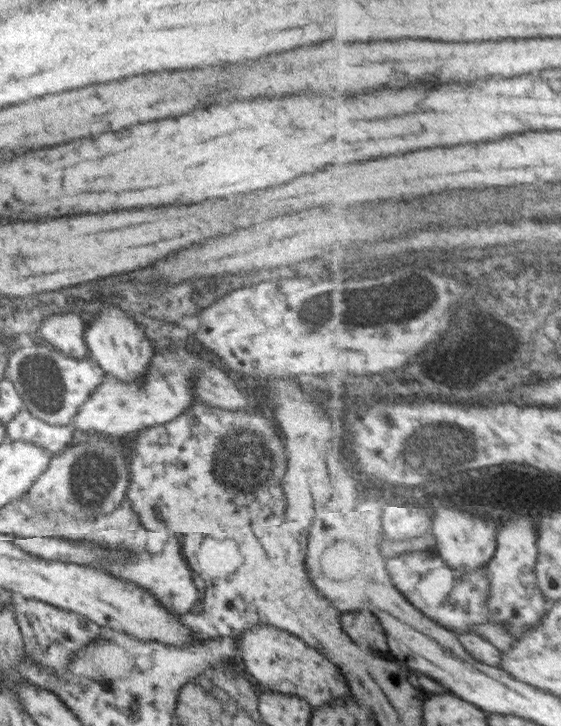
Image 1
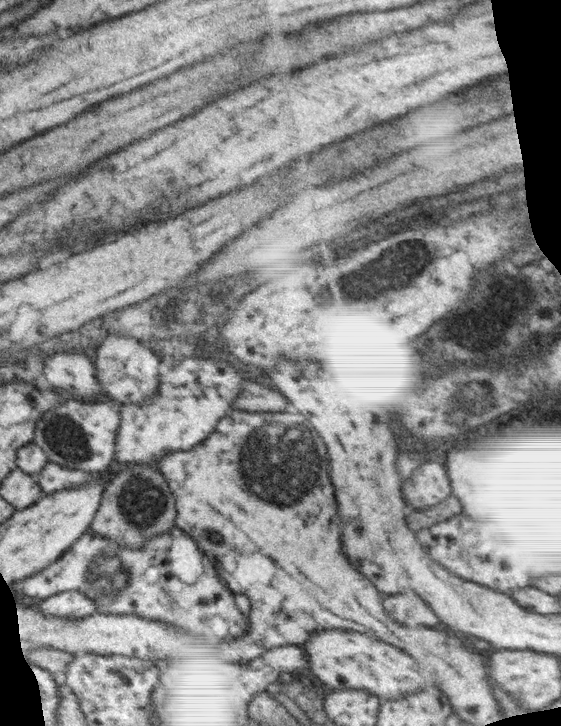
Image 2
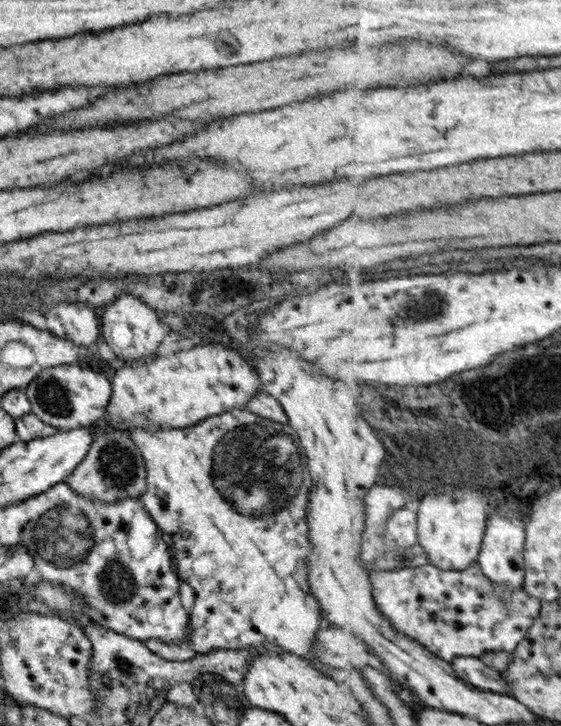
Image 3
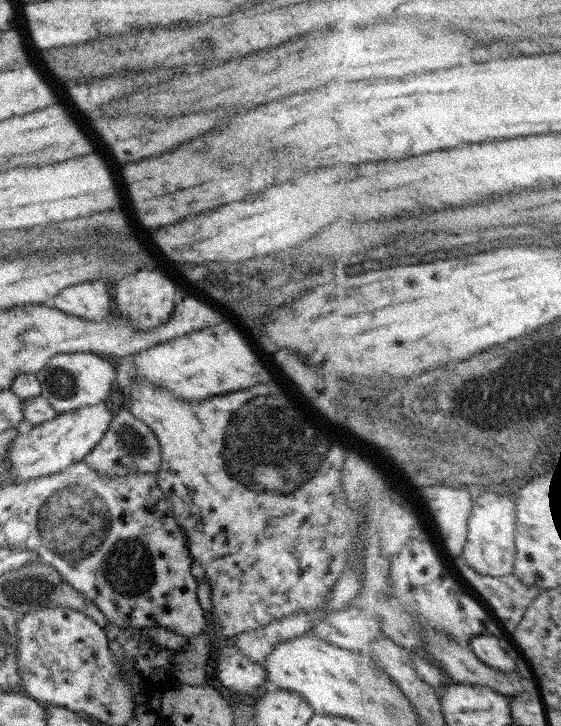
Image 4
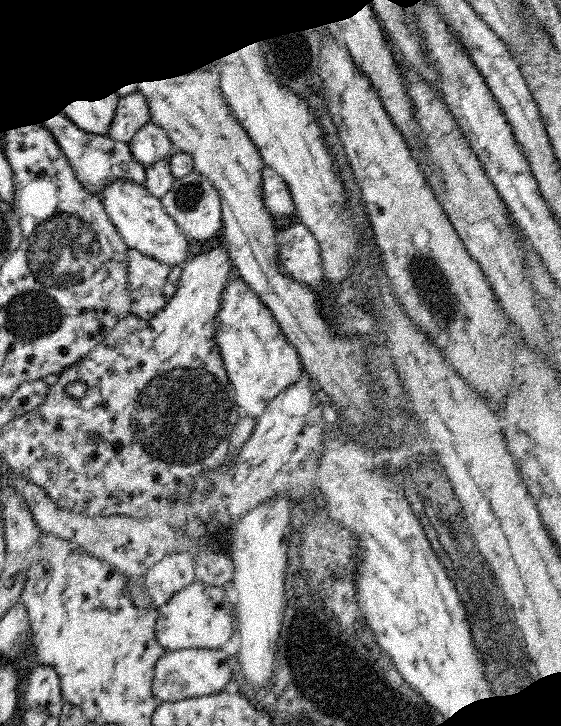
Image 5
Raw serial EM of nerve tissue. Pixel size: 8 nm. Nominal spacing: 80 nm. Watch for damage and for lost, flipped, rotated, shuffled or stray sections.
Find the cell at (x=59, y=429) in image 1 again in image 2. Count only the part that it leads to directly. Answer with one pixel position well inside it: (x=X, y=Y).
(x=52, y=479)

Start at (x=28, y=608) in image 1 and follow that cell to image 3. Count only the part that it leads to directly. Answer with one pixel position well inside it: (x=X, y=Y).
(x=43, y=662)

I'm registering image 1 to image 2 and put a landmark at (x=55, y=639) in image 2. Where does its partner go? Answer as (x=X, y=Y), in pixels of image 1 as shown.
(x=11, y=578)

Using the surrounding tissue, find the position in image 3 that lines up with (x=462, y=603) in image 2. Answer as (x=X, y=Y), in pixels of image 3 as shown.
(x=398, y=653)

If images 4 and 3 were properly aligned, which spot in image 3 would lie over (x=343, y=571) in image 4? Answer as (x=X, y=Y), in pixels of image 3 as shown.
(x=322, y=598)

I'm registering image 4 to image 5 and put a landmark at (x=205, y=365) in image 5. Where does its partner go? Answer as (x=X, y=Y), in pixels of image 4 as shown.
(x=230, y=410)

